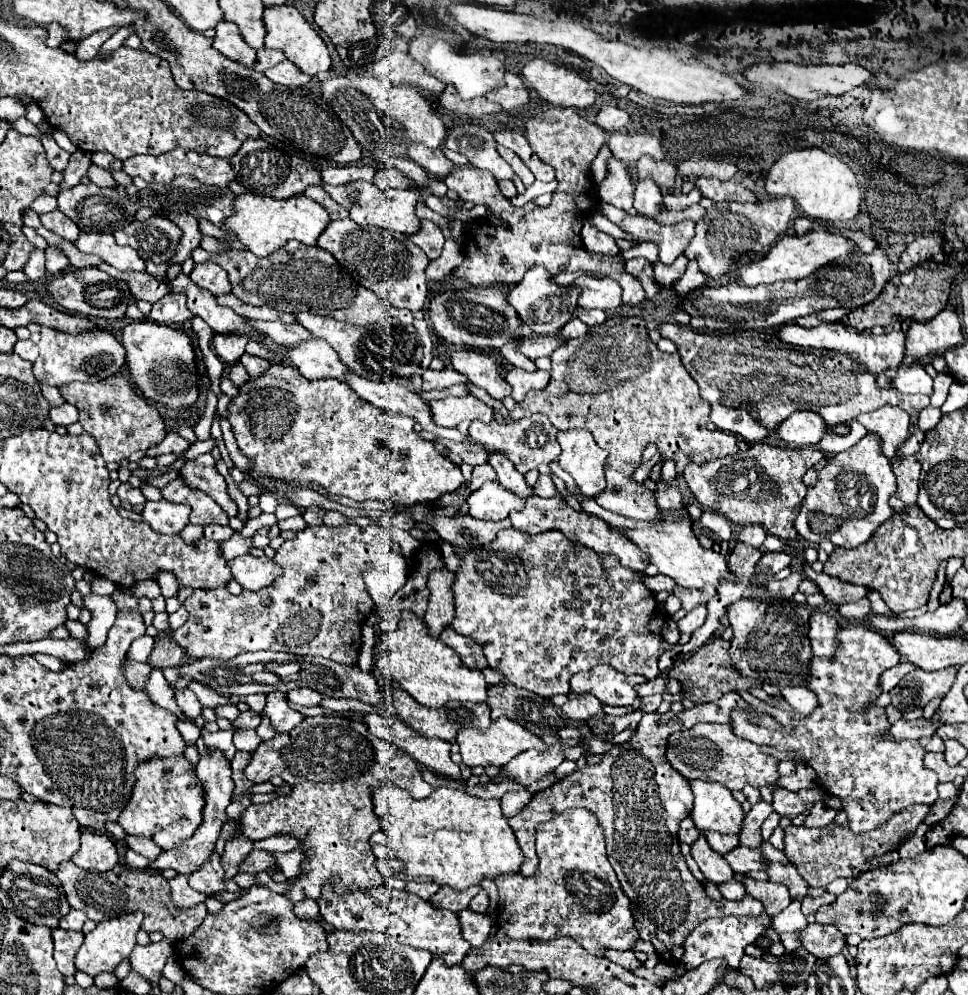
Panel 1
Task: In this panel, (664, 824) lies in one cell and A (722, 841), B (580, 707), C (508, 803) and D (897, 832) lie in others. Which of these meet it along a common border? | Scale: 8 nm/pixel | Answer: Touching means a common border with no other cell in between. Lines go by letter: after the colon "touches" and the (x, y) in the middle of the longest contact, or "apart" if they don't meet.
A: apart
B: apart
C: touches (522, 808)
D: apart

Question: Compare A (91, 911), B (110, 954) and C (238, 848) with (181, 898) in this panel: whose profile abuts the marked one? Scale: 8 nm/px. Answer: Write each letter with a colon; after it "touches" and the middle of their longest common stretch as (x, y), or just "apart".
A: touches (175, 903)
B: apart
C: apart

